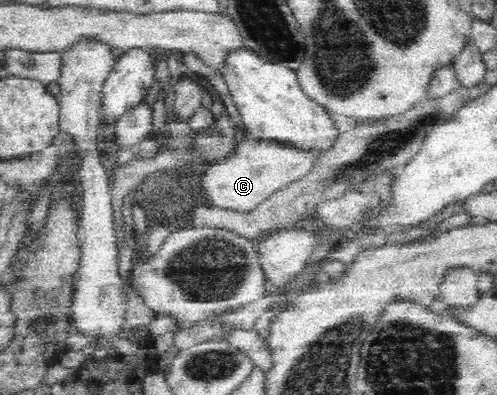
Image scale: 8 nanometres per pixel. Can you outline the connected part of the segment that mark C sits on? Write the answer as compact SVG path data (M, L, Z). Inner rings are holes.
M247 137L238 142L235 153L226 160L209 165L199 187L210 207L250 212L280 188L308 174L319 156L314 151L294 149L273 140Z

